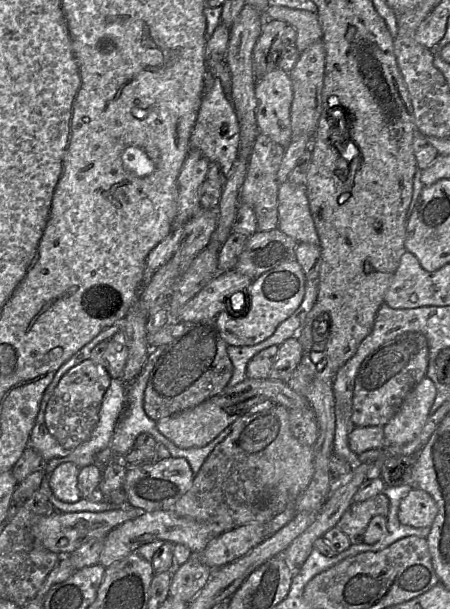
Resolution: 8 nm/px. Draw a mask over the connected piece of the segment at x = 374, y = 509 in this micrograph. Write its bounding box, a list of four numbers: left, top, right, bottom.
[337,493,389,544]

